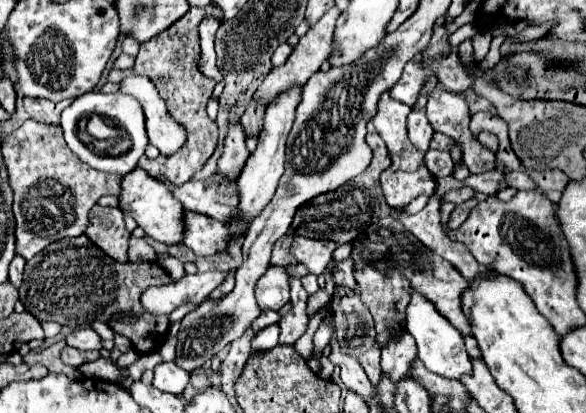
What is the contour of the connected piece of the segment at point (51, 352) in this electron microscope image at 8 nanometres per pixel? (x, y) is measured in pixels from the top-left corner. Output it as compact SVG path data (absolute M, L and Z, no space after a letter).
M55 343L51 345L51 347L43 349L41 353L29 353L29 355L25 355L23 361L29 363L29 365L37 365L37 363L41 363L41 365L45 365L49 371L53 371L53 373L56 374L66 375L71 379L84 379L85 377L76 368L67 367L67 365L61 363L61 359L59 359L60 349L65 346L66 343Z

